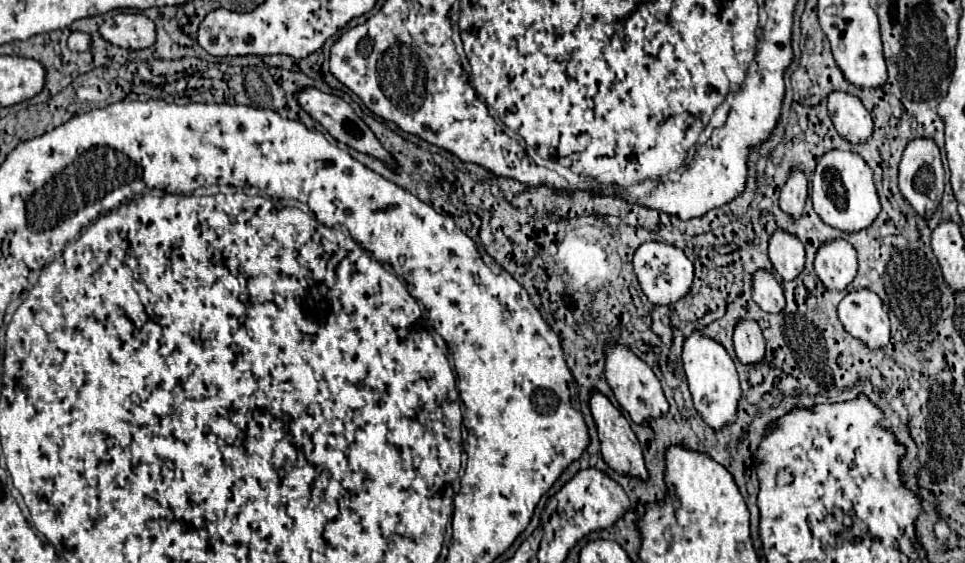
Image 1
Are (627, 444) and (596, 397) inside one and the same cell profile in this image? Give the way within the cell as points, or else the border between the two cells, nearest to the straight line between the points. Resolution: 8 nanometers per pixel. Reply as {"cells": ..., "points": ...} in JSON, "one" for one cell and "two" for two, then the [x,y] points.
{"cells":"one","points":[[604,428]]}

